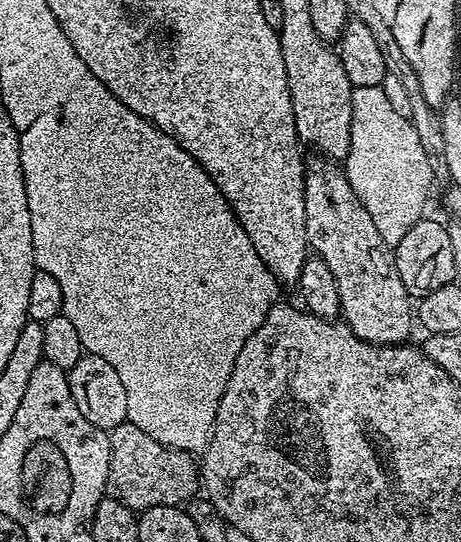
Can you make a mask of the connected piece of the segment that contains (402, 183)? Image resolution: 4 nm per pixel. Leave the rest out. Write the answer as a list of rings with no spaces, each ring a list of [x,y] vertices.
[[[364,86],[356,88],[352,94],[352,130],[350,131],[350,149],[344,161],[344,171],[348,182],[352,186],[352,190],[356,190],[356,198],[360,198],[360,202],[364,206],[364,210],[368,210],[368,214],[374,216],[376,222],[376,230],[380,230],[380,238],[384,238],[384,242],[391,246],[398,244],[400,238],[404,238],[404,234],[408,234],[408,230],[412,230],[412,226],[416,226],[418,220],[423,219],[424,213],[428,205],[426,199],[426,187],[431,187],[433,174],[428,168],[428,157],[424,154],[424,149],[420,144],[420,135],[416,134],[409,119],[403,113],[397,112],[388,102],[388,94],[384,94],[382,88],[376,86]]]

